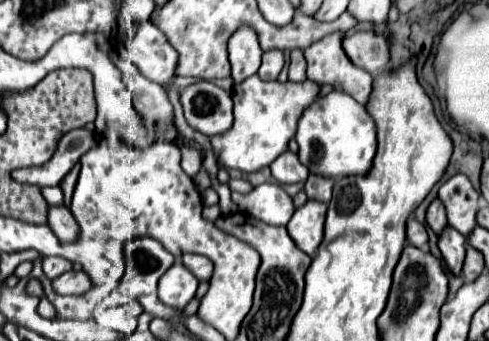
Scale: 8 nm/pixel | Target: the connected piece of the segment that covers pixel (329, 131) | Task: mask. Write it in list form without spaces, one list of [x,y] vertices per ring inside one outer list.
[[[332,91],[326,97],[318,97],[298,119],[296,143],[300,145],[300,161],[316,175],[344,177],[364,175],[372,167],[376,153],[376,127],[364,105],[356,103],[342,91]]]

